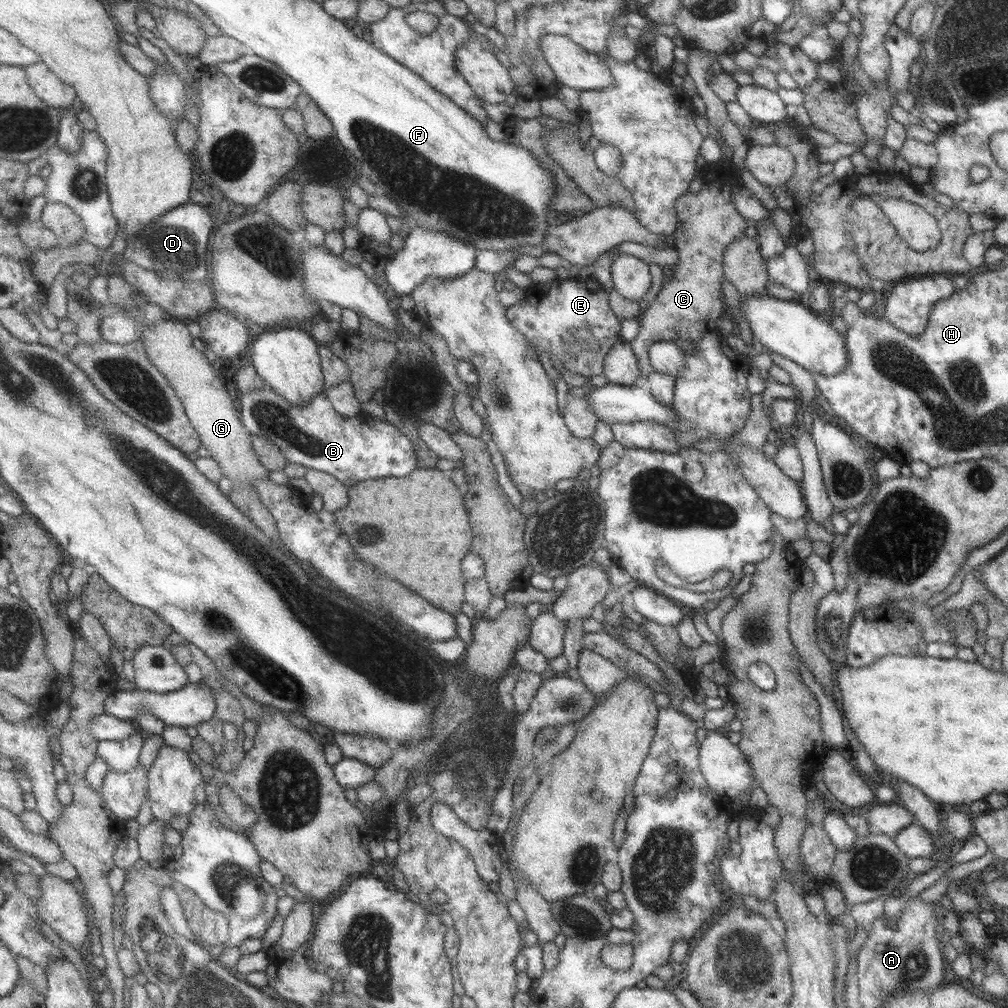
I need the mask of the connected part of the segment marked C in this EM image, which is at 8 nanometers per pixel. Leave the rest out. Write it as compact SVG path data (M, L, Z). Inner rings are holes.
M729 178L716 182L702 182L697 194L685 193L675 201L677 228L672 235L678 263L673 266L662 283L661 290L648 303L649 307L637 317L640 327L635 339L630 342L637 361L638 376L648 378L652 371L647 358L648 348L655 341L677 338L697 340L706 332L715 331L715 320L726 314L721 292L721 282L725 280L722 271L722 254L726 246L744 237L746 220L735 209L732 195L737 182Z

